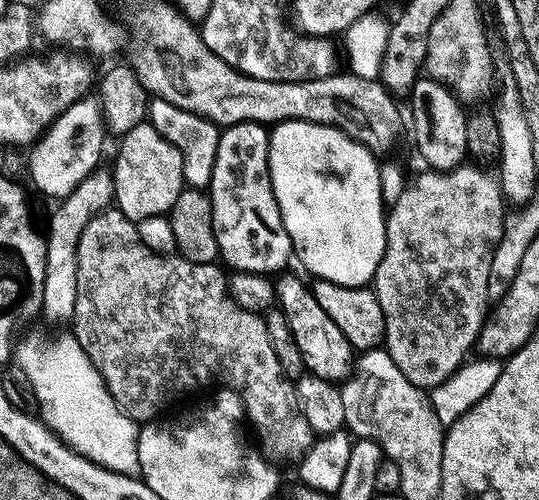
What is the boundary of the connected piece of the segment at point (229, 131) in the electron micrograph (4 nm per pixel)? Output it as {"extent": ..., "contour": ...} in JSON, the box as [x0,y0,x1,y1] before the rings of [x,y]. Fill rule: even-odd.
{"extent":[210,121,294,275],"contour":[[[243,121],[227,126],[218,139],[218,155],[214,159],[210,186],[214,239],[218,239],[219,260],[237,273],[276,275],[294,257],[292,240],[282,223],[278,199],[274,199],[268,166],[268,134],[265,126]]]}

